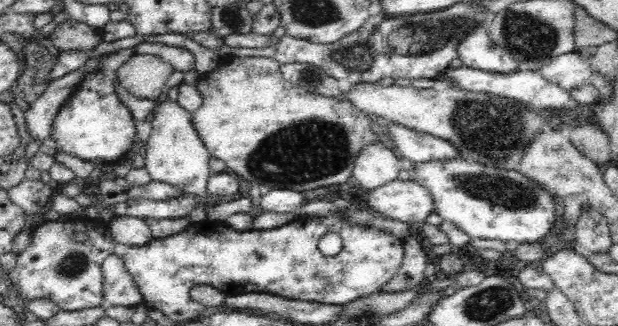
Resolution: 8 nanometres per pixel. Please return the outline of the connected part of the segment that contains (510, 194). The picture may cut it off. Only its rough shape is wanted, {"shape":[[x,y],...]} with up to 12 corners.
{"shape":[[415,163],[470,239],[539,243],[557,198],[518,170]]}

